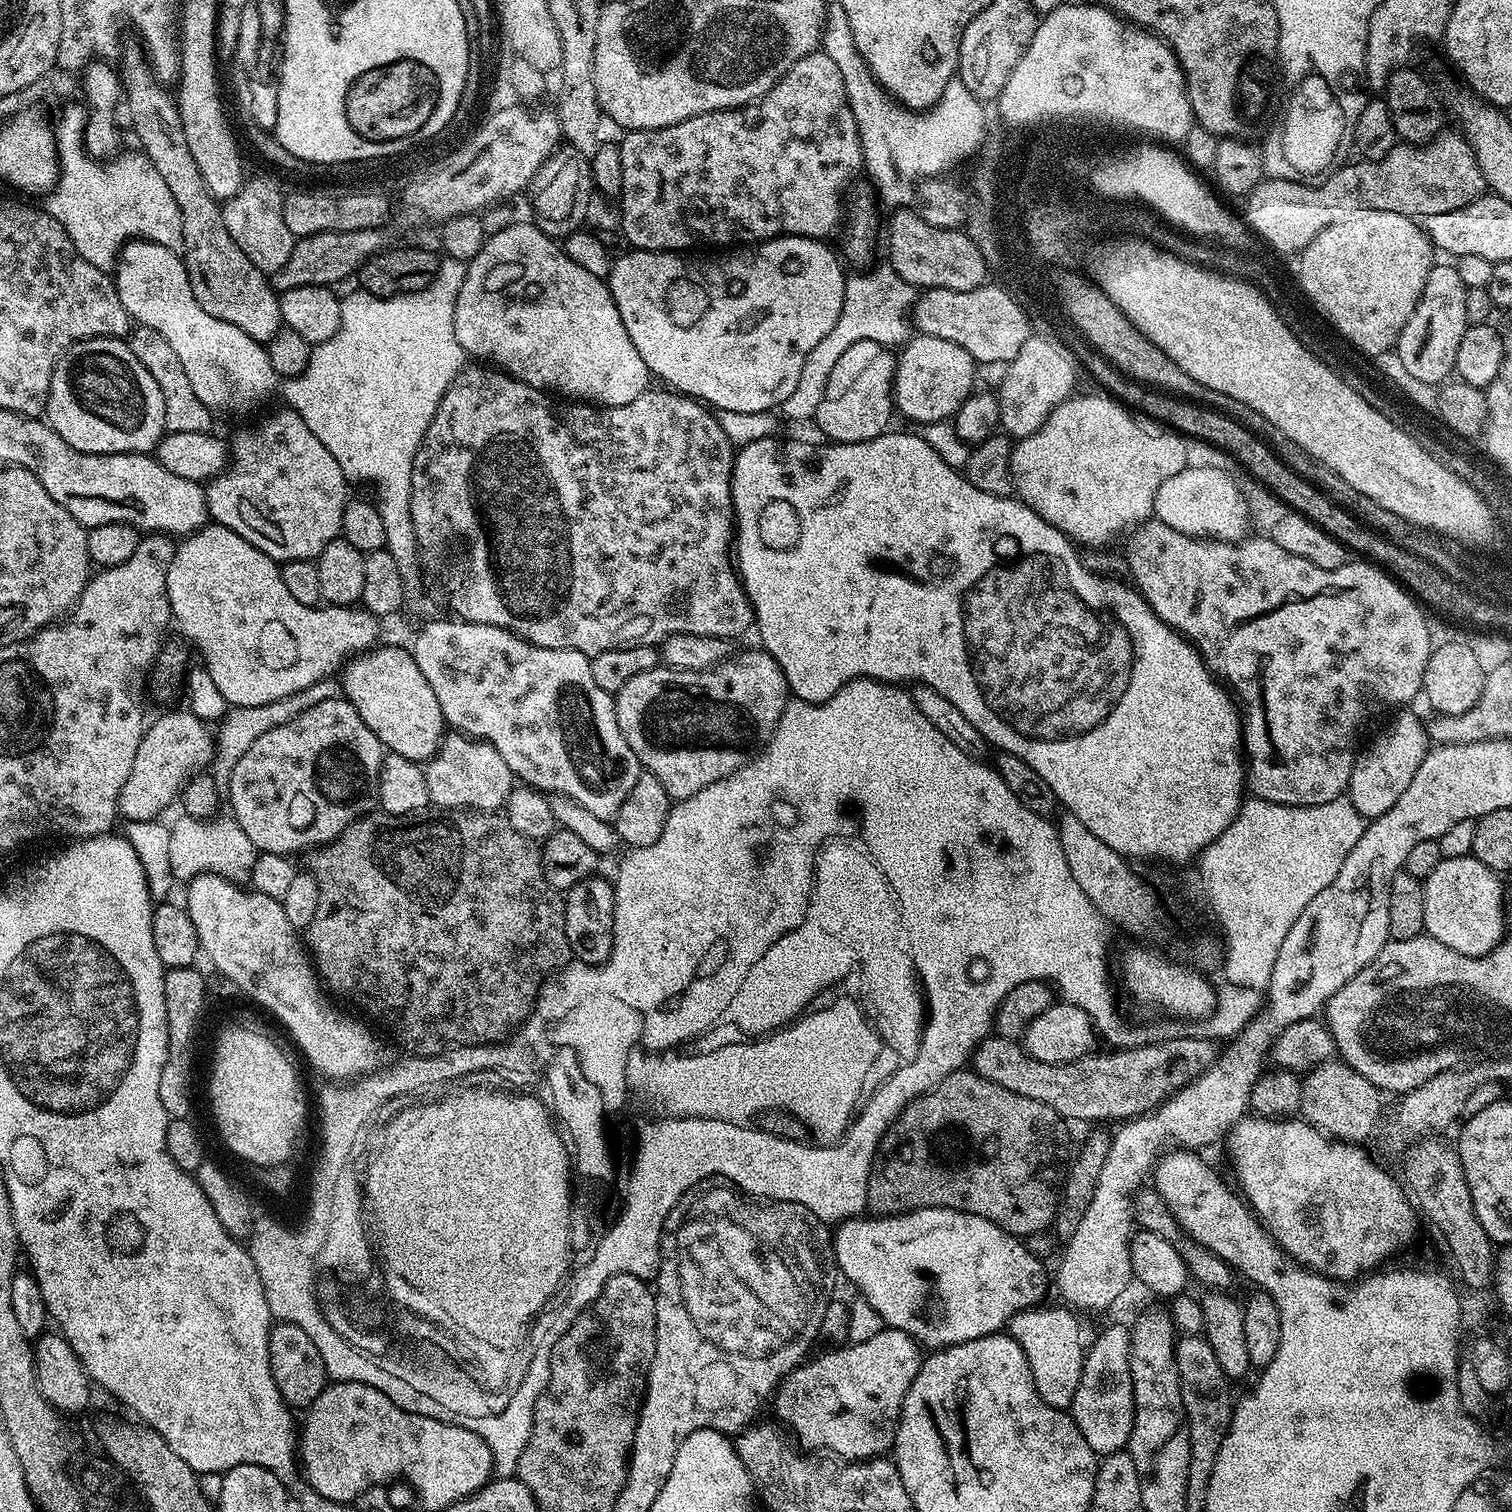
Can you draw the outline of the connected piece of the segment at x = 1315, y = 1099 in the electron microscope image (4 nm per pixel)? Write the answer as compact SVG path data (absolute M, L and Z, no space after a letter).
M1333 1058L1317 1064L1311 1072L1303 1077L1302 1116L1308 1123L1316 1125L1320 1131L1334 1140L1364 1142L1381 1123L1380 1099L1382 1093L1375 1088L1358 1070L1344 1063L1343 1059Z

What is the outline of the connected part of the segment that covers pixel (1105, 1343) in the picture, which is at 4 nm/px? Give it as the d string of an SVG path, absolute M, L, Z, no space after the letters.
M1116 1324L1086 1348L1084 1369L1070 1407L1072 1421L1082 1430L1082 1438L1097 1454L1127 1449L1134 1426L1134 1382L1130 1374L1131 1331Z

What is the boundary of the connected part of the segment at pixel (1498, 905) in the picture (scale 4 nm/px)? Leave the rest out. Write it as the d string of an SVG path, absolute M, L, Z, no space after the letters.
M1471 854L1464 857L1440 859L1438 866L1424 881L1424 901L1426 902L1426 918L1424 932L1433 936L1442 946L1450 946L1450 950L1458 950L1458 954L1467 956L1484 956L1493 952L1505 939L1504 933L1504 888L1500 885L1501 877L1490 866L1478 862Z

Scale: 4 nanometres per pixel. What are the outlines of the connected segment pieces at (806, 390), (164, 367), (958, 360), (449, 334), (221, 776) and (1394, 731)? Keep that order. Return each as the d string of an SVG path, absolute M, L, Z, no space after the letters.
M841 312L838 322L834 324L834 329L830 330L830 333L826 334L826 337L822 338L806 356L794 393L780 407L781 415L783 413L790 420L815 417L818 403L821 402L822 394L825 393L826 382L829 381L835 363L855 342L872 341L878 342L884 347L896 348L909 339L911 330L910 322L907 324L880 324L880 320L876 320L876 324L868 324L868 320L844 320L844 313Z
M139 325L131 329L126 343L134 354L134 358L138 358L138 362L142 362L146 370L150 370L150 378L158 382L158 390L162 390L162 402L166 406L165 429L178 434L212 432L214 412L203 405L201 399L194 394L194 389L190 386L189 379L186 378L186 373L182 368L181 359L174 354L173 347L166 342L166 338L150 326Z
M913 335L896 356L896 377L892 380L892 402L900 412L917 426L951 421L958 409L972 395L978 365L962 346L946 342L946 338Z
M444 258L430 286L417 292L375 296L355 290L348 297L345 295L340 302L340 325L334 338L315 345L306 370L297 376L287 377L278 388L279 395L284 395L283 403L297 412L302 422L310 426L310 434L314 434L314 438L318 438L318 442L334 454L334 462L342 466L349 481L372 480L386 529L386 547L402 573L404 599L408 602L418 599L422 588L422 561L410 514L414 458L450 382L454 382L456 375L466 366L466 354L462 346L458 346L458 338L454 334L454 310L467 269L468 265L463 260Z
M329 678L314 682L314 686L306 686L306 690L298 690L298 694L286 694L286 698L278 698L278 702L266 702L266 706L229 707L214 732L216 755L212 757L210 774L216 783L220 786L227 785L232 767L236 765L238 758L242 758L242 754L246 754L246 750L250 750L250 746L254 746L254 742L262 738L262 734L290 722L318 702L337 699L341 692L341 685L335 679Z
M1406 713L1395 715L1397 717L1371 742L1351 772L1346 794L1354 808L1362 813L1366 820L1376 819L1394 806L1399 795L1410 786L1415 771L1422 764L1422 758L1430 747L1423 719Z

